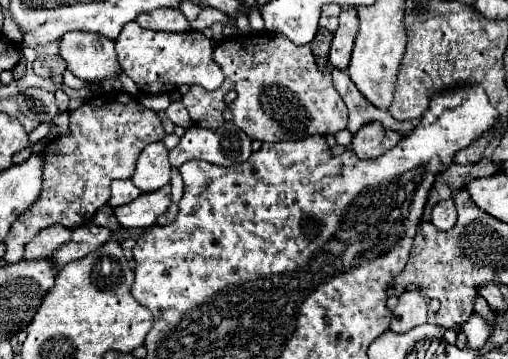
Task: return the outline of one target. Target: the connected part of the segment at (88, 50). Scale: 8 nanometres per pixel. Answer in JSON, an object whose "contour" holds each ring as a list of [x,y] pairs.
{"contour":[[[67,32],[61,42],[61,58],[81,80],[107,80],[121,74],[113,40],[87,34],[87,32]]]}

